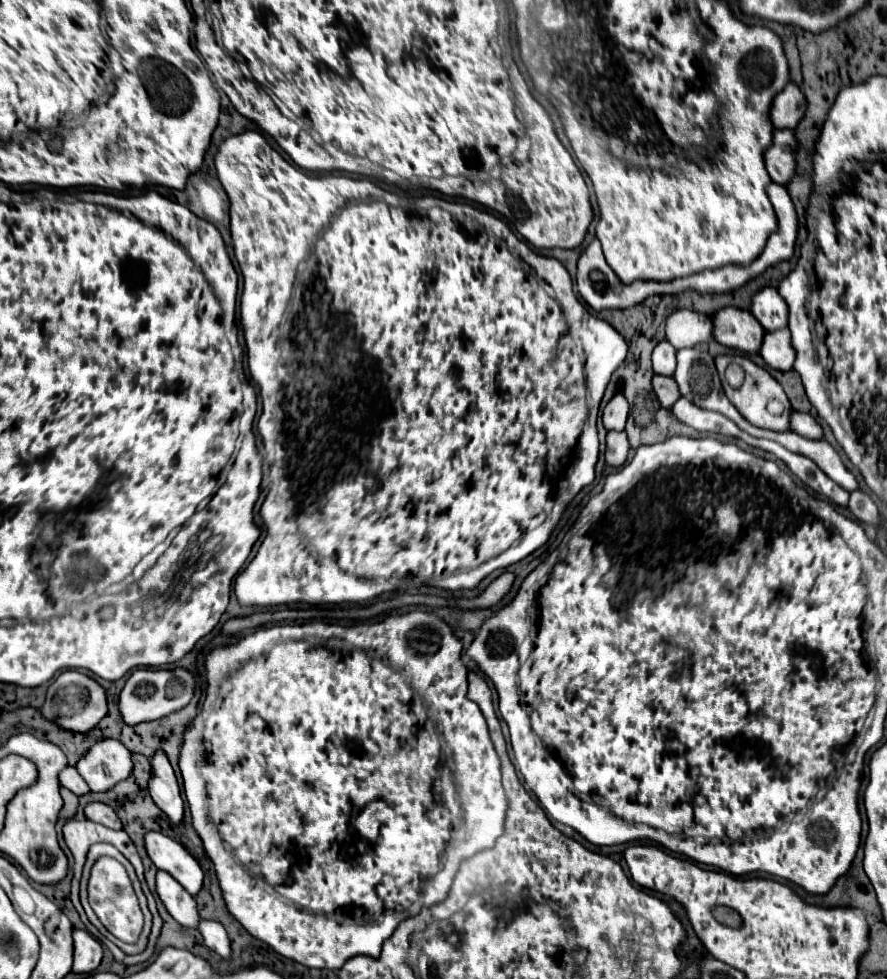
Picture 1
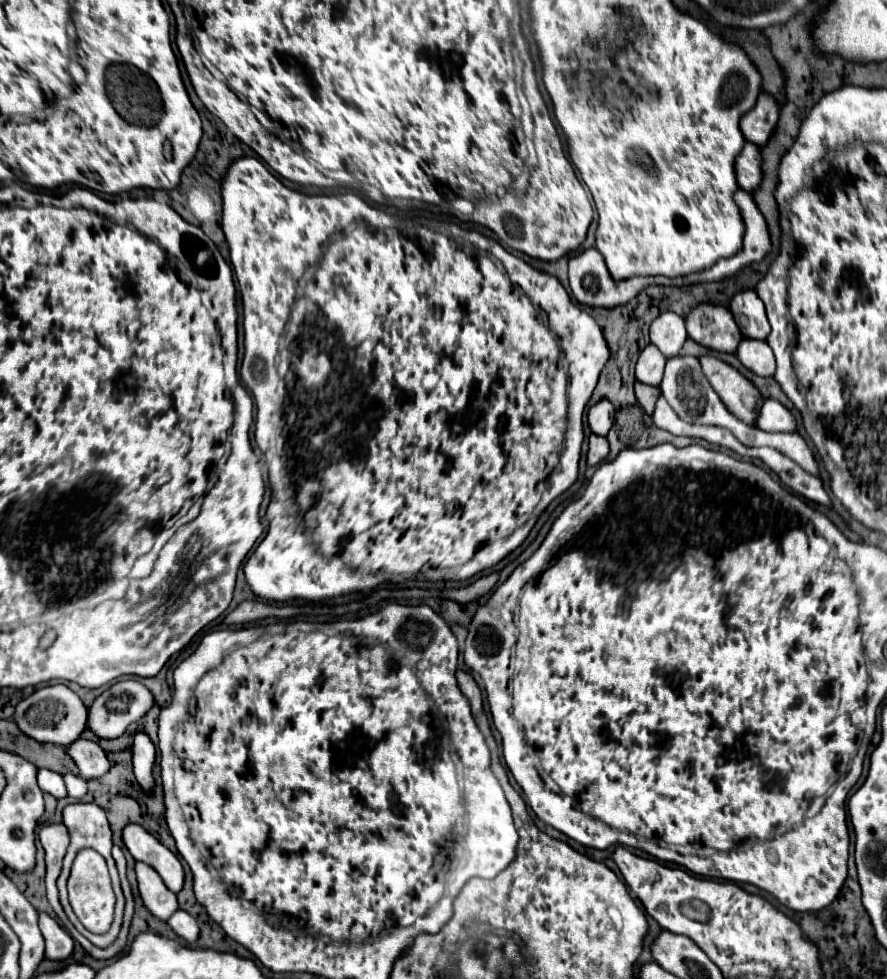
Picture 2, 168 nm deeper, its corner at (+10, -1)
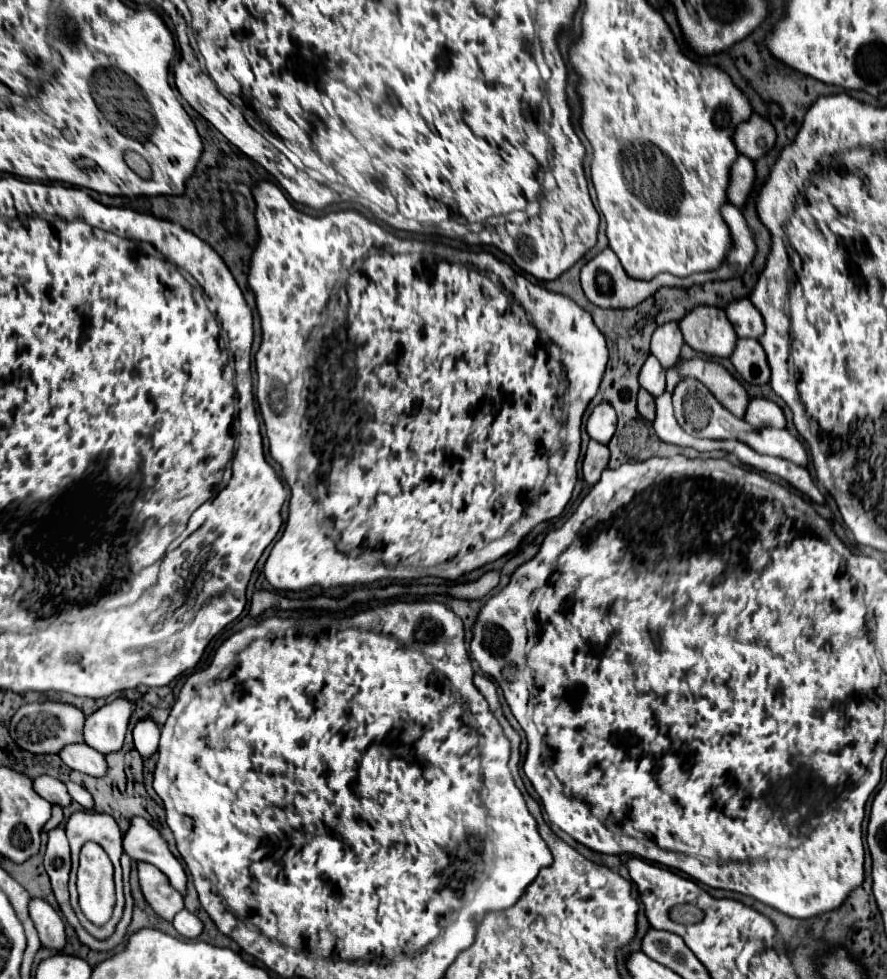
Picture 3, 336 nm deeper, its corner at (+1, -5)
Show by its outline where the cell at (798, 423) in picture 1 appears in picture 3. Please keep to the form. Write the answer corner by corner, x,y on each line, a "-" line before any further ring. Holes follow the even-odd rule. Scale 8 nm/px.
752,398
744,420
750,422
754,428
758,428
758,426
786,428
786,416
784,416
782,408
766,398

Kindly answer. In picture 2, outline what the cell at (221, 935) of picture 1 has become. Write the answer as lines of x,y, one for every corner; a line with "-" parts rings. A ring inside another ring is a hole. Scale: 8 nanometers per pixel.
177,910
169,920
167,924
175,930
175,934
179,938
183,938
185,942
195,942
199,938
199,926
197,926
197,920
187,914
185,910

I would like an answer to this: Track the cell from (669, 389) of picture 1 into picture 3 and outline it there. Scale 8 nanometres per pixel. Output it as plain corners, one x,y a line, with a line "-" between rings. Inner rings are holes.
640,388
640,392
638,392
638,412
640,412
640,416
642,418
646,418
646,420
654,420
654,396
648,392
648,390
644,390
644,388

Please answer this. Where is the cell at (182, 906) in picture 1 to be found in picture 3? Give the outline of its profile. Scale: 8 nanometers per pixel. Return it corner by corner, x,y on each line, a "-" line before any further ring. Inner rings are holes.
138,862
138,876
142,894
152,910
170,922
184,908
180,892
170,886
168,878
156,866
150,866
146,862

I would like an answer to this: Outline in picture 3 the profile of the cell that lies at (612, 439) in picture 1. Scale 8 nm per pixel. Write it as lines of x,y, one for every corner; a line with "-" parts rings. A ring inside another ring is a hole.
590,440
588,450
586,450
586,456
584,456
584,464
582,464
584,480
586,480
588,484
596,484
596,482
600,480
602,470
608,466
608,460
610,460
610,450
608,450
608,446

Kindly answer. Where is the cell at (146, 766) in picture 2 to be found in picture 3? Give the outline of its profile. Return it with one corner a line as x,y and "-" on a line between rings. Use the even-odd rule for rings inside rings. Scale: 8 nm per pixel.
146,718
136,724
134,728
134,744
140,752
140,756
146,760
158,750
158,740
160,740
160,728
156,726
154,720

